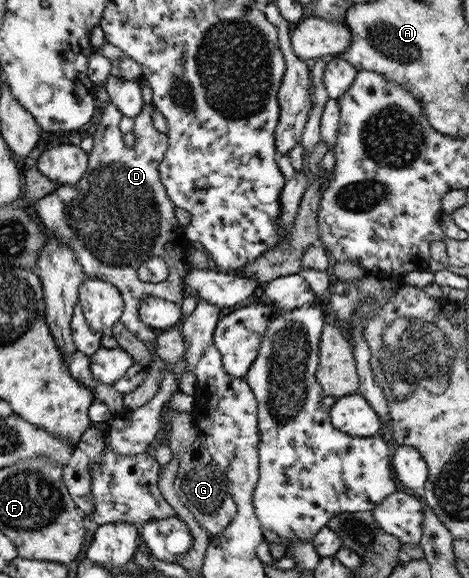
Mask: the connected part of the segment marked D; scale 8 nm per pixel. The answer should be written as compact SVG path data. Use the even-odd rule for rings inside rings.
M111 102L106 108L102 108L101 120L91 132L93 149L88 154L88 165L85 174L77 185L60 185L55 192L44 196L35 202L35 208L39 210L39 217L43 225L52 234L74 249L74 255L78 257L83 273L86 277L102 278L111 282L121 292L125 302L125 311L120 318L121 323L141 340L151 353L151 362L158 362L159 358L154 341L156 334L139 317L137 303L141 298L151 296L153 298L165 298L181 306L183 298L183 276L186 276L188 250L192 244L186 238L185 230L180 227L175 217L176 206L170 198L161 182L159 163L168 147L167 135L153 127L153 106L143 104L143 110L134 118L135 144L126 146L123 141L123 133L119 131L119 121L122 112ZM153 257L161 257L169 266L169 277L162 282L151 283L139 280L138 269L147 260Z

